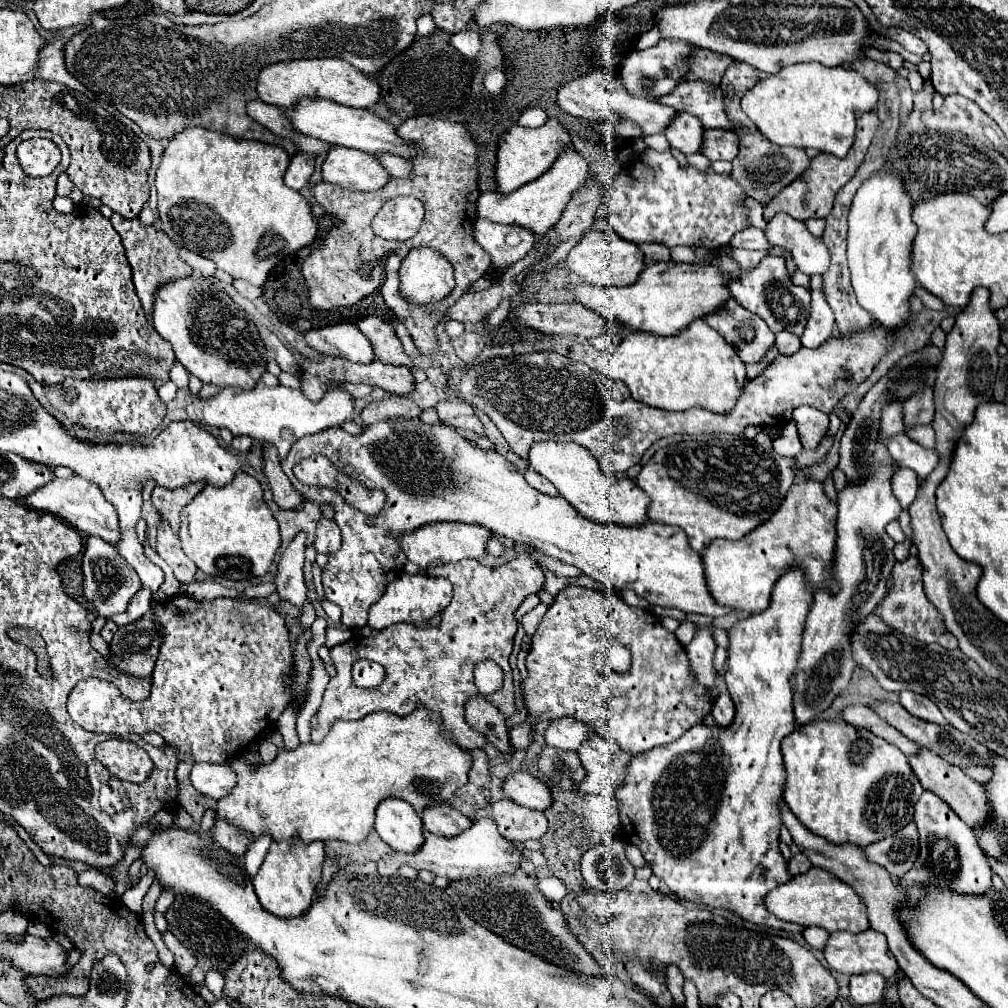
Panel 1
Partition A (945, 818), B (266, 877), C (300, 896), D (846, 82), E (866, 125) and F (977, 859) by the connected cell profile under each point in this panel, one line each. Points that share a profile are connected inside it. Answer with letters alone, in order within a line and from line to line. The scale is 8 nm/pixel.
A F
B C
D
E

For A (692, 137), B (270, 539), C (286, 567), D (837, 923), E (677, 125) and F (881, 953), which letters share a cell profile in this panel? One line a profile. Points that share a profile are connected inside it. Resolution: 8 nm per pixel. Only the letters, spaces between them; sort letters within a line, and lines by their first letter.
A E
B
C
D
F

